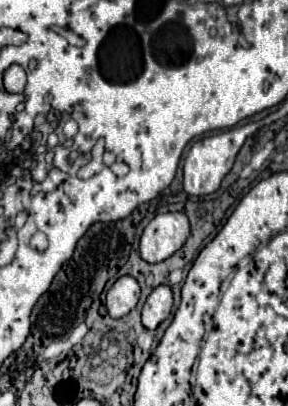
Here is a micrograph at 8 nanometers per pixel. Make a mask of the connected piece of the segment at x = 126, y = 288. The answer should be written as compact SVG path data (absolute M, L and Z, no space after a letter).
M125 275L115 281L115 285L107 291L107 311L113 319L125 317L131 309L135 309L139 301L139 283Z

